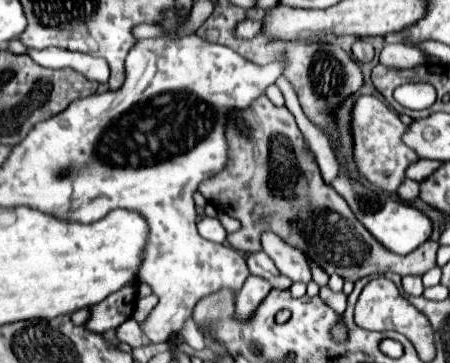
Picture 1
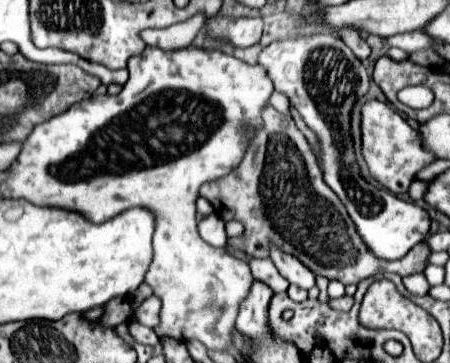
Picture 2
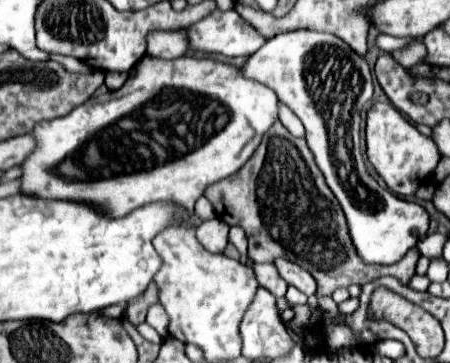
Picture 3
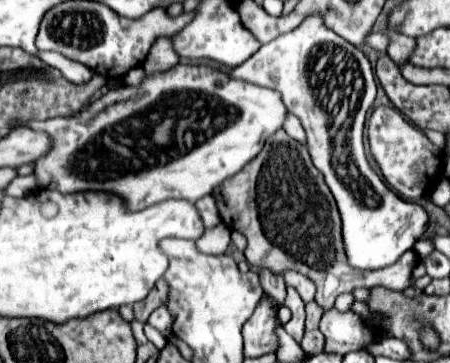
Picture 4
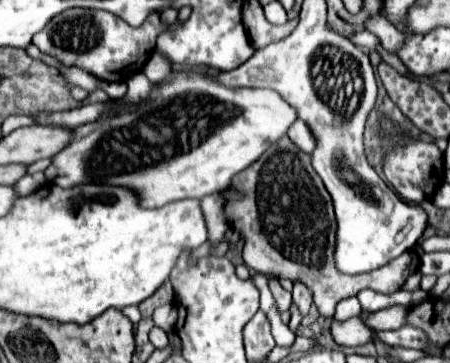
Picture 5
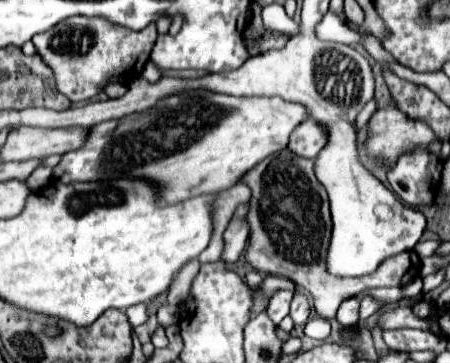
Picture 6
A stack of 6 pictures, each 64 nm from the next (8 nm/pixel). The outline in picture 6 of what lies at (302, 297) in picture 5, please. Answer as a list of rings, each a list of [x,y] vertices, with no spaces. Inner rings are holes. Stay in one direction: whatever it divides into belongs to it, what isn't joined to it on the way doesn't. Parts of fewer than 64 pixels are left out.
[[[294,294],[294,300],[292,300],[292,306],[290,306],[290,318],[294,320],[294,326],[302,326],[306,324],[310,316],[310,302],[306,296],[302,294]]]

